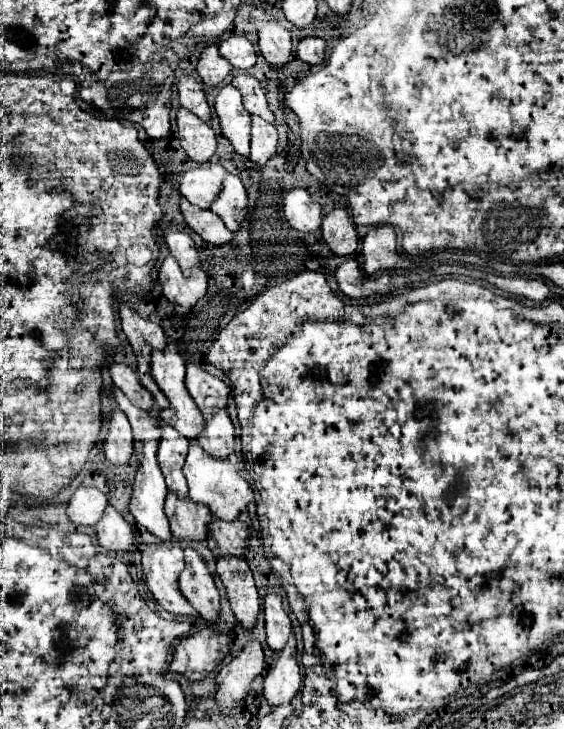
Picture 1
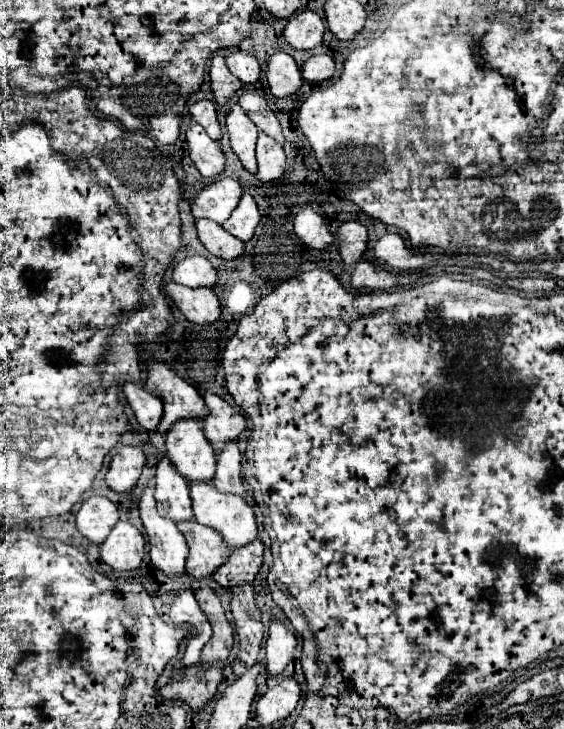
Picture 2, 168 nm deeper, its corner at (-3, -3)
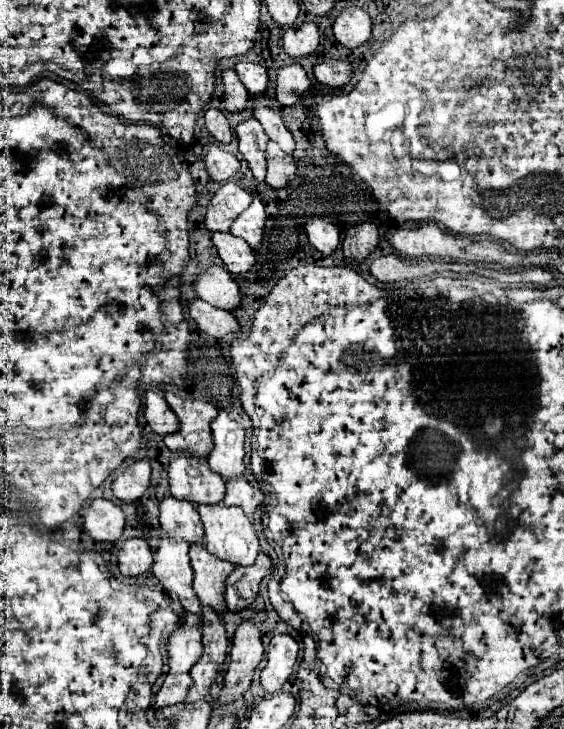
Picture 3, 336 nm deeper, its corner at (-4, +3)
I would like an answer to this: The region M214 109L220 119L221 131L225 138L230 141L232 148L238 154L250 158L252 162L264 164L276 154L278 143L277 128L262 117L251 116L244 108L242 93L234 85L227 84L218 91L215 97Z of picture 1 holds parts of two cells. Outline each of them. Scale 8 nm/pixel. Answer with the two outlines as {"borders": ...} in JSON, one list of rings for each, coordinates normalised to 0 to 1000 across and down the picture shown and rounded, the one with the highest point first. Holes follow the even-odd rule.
{"borders":[[[[402,115],[387,125],[379,150],[390,163],[392,180],[422,211],[441,217],[445,210],[445,158],[433,148],[429,128]]],[[[445,159],[445,210],[447,222],[468,225],[489,211],[493,196],[491,176],[465,160]]]]}

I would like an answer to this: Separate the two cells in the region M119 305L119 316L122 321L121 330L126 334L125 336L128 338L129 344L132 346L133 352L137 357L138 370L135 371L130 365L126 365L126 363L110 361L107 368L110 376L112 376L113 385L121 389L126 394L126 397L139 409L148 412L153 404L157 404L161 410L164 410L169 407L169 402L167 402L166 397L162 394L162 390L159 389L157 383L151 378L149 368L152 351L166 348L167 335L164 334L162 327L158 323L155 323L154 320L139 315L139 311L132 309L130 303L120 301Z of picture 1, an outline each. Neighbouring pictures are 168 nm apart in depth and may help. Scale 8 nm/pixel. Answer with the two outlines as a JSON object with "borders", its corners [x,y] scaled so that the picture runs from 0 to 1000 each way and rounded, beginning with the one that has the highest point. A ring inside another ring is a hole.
{"borders":[[[[213,413],[211,418],[211,433],[216,440],[215,453],[223,458],[222,461],[227,464],[229,472],[243,490],[243,512],[246,512],[248,525],[266,536],[275,554],[285,562],[291,562],[300,558],[300,551],[296,551],[278,525],[268,519],[264,505],[270,481],[294,477],[296,460],[291,458],[287,449],[273,439],[246,432],[246,427],[234,424],[230,416]]],[[[195,495],[190,505],[195,516],[199,516],[200,528],[215,534],[241,558],[262,565],[268,557],[275,554],[275,549],[271,549],[266,536],[248,525],[246,512],[223,498]]]]}

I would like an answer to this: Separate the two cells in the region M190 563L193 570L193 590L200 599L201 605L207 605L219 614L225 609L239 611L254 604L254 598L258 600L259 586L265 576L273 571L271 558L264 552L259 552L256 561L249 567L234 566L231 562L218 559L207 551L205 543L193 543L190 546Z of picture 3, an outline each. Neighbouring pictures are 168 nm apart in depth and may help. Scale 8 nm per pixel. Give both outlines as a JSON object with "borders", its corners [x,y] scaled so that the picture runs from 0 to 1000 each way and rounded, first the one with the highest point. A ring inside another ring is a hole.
{"borders":[[[[362,743],[342,745],[335,761],[342,782],[340,804],[356,830],[372,831],[385,841],[394,842],[402,835],[399,797],[415,775],[387,767],[383,761],[374,761]]],[[[459,757],[454,770],[441,778],[415,776],[399,797],[399,826],[402,835],[424,838],[450,829],[457,823],[459,804],[470,790],[484,783],[480,765]]]]}

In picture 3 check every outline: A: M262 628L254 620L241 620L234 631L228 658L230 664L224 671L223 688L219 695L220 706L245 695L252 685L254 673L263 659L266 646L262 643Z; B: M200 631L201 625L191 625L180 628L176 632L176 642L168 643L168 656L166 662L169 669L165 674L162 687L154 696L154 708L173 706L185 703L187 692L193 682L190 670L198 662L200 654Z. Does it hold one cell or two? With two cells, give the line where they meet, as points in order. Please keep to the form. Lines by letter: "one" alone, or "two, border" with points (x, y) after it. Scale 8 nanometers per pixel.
A: one
B: one

